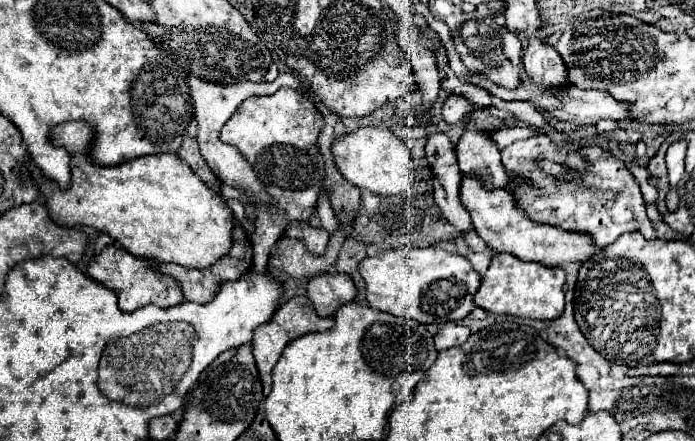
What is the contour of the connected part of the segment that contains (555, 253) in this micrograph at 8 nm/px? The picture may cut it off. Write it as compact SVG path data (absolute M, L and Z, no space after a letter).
M463 177L461 181L461 201L465 209L471 213L473 227L479 233L479 237L499 253L511 253L519 257L521 261L539 261L543 265L561 265L569 261L587 261L587 257L593 257L601 249L591 241L593 237L587 233L577 233L577 231L563 231L555 225L547 223L535 223L529 219L529 215L515 205L515 197L505 191L487 191L475 177Z

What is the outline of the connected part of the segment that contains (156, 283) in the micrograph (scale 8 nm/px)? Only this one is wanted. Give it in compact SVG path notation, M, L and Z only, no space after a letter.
M107 245L101 255L93 257L87 265L87 273L103 283L105 287L111 287L117 297L119 297L119 309L121 311L135 311L139 307L145 307L149 303L157 305L157 307L173 307L179 305L185 297L183 297L183 289L179 285L179 281L171 275L163 275L161 271L157 271L149 259L141 259L141 257L133 257L131 253L123 251L117 245Z

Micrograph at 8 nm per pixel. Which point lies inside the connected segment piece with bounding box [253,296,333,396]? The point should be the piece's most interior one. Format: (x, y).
(296, 317)

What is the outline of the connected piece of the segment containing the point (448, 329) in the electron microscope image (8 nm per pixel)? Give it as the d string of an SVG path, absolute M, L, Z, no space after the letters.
M447 323L443 329L439 329L439 333L435 335L435 349L443 351L443 349L451 349L451 347L459 347L463 345L463 341L467 341L467 337L471 335L469 327L465 325L457 325L457 323Z

